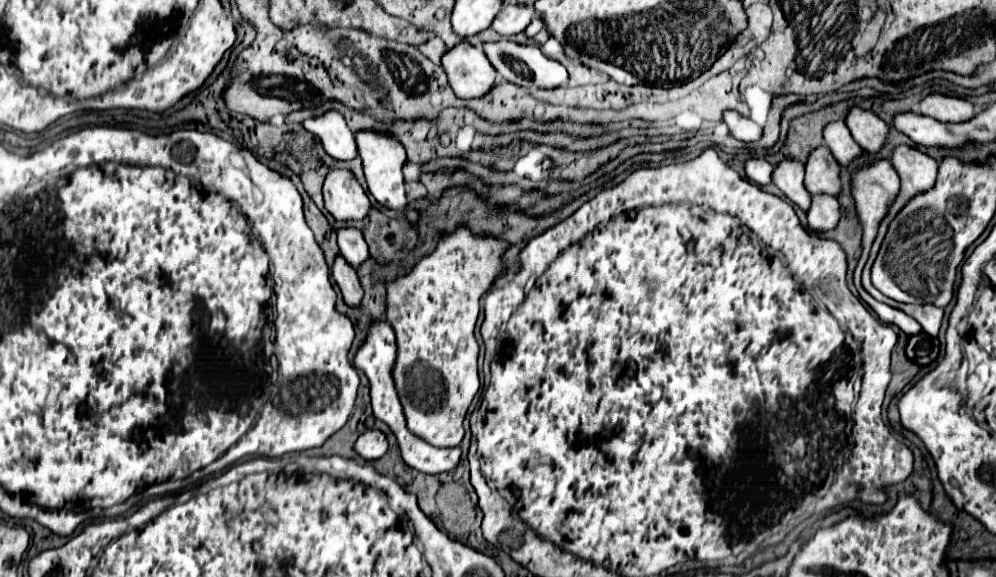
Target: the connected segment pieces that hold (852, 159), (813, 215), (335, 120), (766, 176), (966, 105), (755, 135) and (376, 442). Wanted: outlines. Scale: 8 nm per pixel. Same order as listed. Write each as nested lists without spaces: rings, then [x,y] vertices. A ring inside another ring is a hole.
[[[845,122],[827,124],[823,138],[825,138],[825,146],[831,150],[835,160],[845,168],[853,166],[857,160],[861,160],[865,156],[865,150],[853,140]]]
[[[813,198],[813,206],[807,212],[807,220],[813,232],[835,230],[841,220],[841,206],[835,198]]]
[[[331,110],[315,120],[305,120],[303,126],[323,142],[323,148],[331,158],[351,162],[359,156],[355,136],[339,112]]]
[[[761,158],[747,160],[745,172],[757,184],[765,184],[767,186],[767,184],[773,182],[773,166],[767,160],[761,160]]]
[[[931,94],[921,102],[921,112],[925,116],[931,116],[939,122],[945,124],[959,124],[975,118],[975,108],[971,102],[961,100],[961,98],[951,98],[951,96],[941,96],[941,94]]]
[[[725,112],[725,124],[733,132],[733,136],[741,142],[757,142],[763,136],[763,128],[755,124],[753,120],[737,114],[737,112]]]
[[[367,430],[355,442],[355,450],[365,460],[379,460],[379,458],[383,458],[387,454],[389,442],[387,442],[387,438],[385,438],[385,434],[381,430]]]

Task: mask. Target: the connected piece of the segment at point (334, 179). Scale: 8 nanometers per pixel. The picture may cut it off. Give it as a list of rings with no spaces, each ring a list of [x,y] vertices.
[[[331,170],[323,184],[325,208],[339,222],[365,220],[371,202],[349,170]]]

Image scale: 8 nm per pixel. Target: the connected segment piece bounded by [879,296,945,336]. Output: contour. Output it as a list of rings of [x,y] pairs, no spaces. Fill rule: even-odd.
[[[879,296],[879,302],[883,304],[889,304],[891,308],[897,308],[897,310],[903,310],[905,314],[909,314],[911,318],[915,318],[923,330],[931,336],[937,336],[939,330],[941,330],[941,324],[943,324],[943,308],[937,308],[937,306],[915,306],[915,304],[899,304],[887,296]]]

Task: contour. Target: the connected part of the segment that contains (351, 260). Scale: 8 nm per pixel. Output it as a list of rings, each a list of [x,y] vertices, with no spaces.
[[[341,228],[337,230],[337,242],[341,256],[347,260],[347,264],[355,270],[361,268],[363,262],[369,260],[367,242],[363,240],[363,234],[357,228]]]

